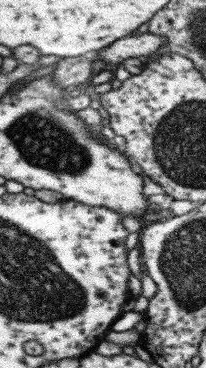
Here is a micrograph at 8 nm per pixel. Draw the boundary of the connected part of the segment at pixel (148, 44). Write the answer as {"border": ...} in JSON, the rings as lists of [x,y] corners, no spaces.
{"border":[[[141,33],[137,36],[129,35],[110,43],[99,52],[99,56],[93,60],[93,71],[96,73],[105,70],[105,65],[117,65],[129,57],[147,57],[155,52],[159,46],[163,46],[167,39],[153,35],[153,33]]]}

